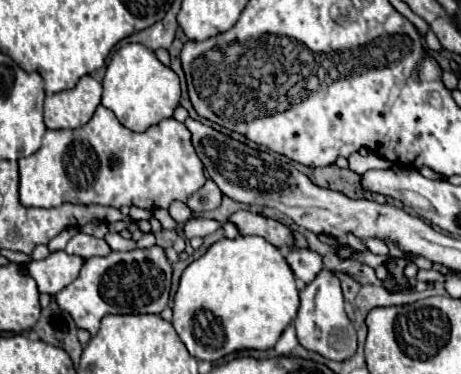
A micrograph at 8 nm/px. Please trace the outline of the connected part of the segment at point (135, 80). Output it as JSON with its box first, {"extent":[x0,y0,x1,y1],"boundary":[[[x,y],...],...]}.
{"extent":[101,43,179,131],"boundary":[[[127,43],[113,53],[103,79],[101,105],[113,111],[121,125],[131,131],[147,131],[161,119],[171,117],[175,107],[179,105],[179,99],[179,77],[169,67],[165,67],[153,51],[139,43]]]}

